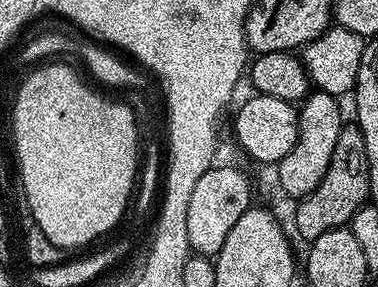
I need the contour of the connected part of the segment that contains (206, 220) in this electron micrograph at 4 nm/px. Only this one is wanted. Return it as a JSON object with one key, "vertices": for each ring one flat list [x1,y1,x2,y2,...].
{"vertices":[[213,165,198,177,194,194,190,197,190,209,186,213,186,234,190,237,192,251,197,255,214,257,226,245,226,236,242,213,246,213,252,199,252,187,248,179,236,167]]}

